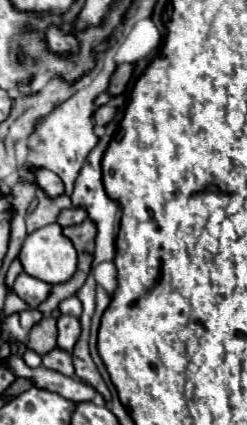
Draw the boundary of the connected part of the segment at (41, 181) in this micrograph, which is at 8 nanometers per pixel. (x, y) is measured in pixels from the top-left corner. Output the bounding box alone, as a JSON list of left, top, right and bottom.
[33,168,63,198]

